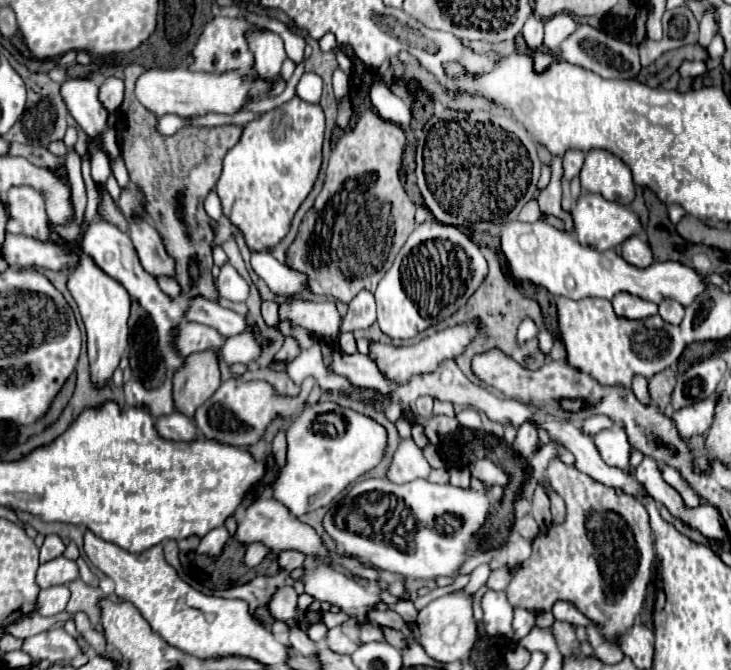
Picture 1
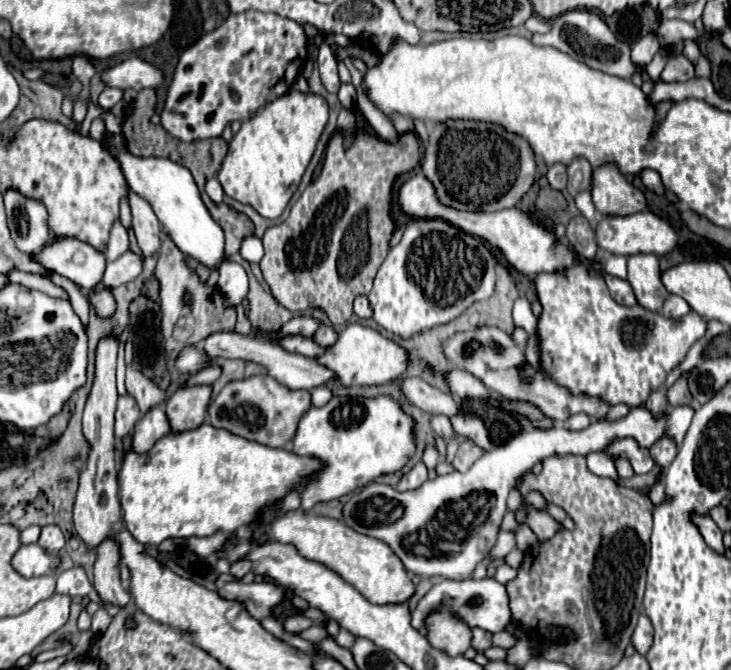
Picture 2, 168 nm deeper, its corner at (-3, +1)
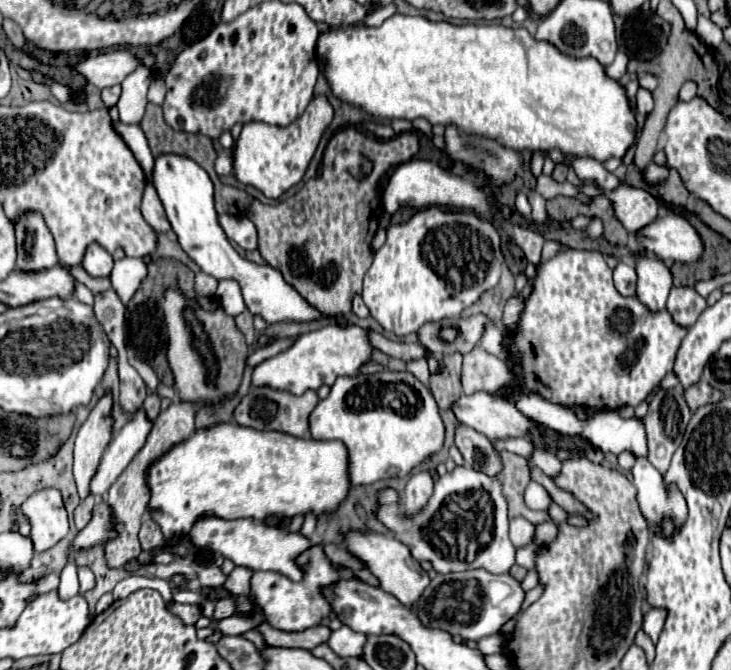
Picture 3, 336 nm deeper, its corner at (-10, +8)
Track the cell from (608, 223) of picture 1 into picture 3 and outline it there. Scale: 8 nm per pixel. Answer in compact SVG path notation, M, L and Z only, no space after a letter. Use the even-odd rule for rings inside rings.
M665 214L641 230L637 242L665 262L693 264L703 254L703 240L695 228L677 214Z

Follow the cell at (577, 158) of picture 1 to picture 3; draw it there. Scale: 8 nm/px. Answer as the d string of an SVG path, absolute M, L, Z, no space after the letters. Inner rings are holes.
M593 158L571 160L571 166L575 168L575 172L577 172L577 176L581 180L593 180L593 182L597 182L599 186L603 186L609 192L615 190L621 184L621 180L617 176L613 176L611 172L607 172L603 168L603 164L597 162L597 160L593 160Z

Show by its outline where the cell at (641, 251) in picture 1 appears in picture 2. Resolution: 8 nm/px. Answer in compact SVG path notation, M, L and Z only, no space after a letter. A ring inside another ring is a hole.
M636 253L628 257L628 283L634 287L636 299L650 311L660 311L668 291L660 283L660 267L656 255Z

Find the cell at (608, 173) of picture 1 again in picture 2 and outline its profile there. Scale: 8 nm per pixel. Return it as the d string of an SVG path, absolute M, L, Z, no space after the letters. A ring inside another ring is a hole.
M614 163L592 171L592 201L602 215L632 215L646 209L644 193L630 185Z

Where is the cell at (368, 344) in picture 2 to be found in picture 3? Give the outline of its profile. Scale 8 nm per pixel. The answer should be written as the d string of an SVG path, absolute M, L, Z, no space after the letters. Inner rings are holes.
M327 324L319 330L297 336L287 350L257 364L251 374L251 384L259 388L269 386L275 390L287 390L291 394L303 394L305 390L317 390L323 384L331 386L337 376L355 376L359 372L359 366L367 360L371 360L371 344L367 344L365 328L359 328L355 324L347 328Z

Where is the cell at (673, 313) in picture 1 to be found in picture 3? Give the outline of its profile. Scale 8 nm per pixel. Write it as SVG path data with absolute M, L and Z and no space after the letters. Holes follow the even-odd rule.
M673 286L667 300L667 312L673 316L673 322L681 328L689 328L695 324L703 308L707 306L705 298L697 294L691 286Z

